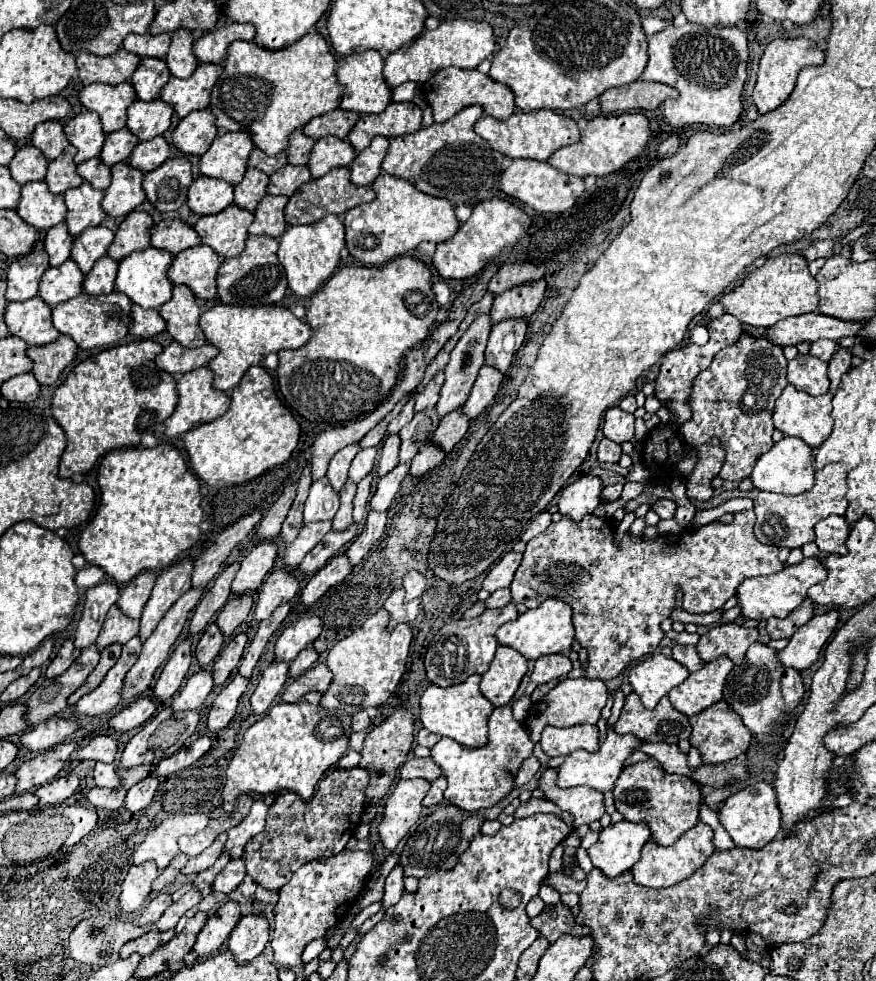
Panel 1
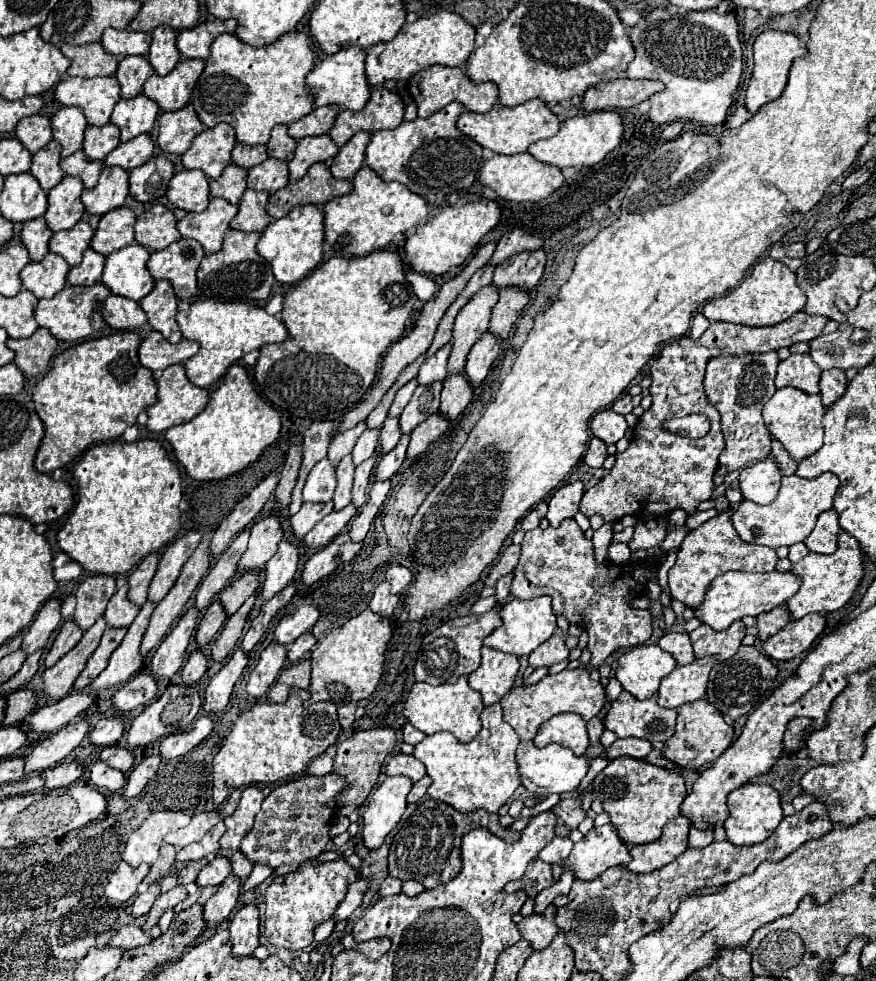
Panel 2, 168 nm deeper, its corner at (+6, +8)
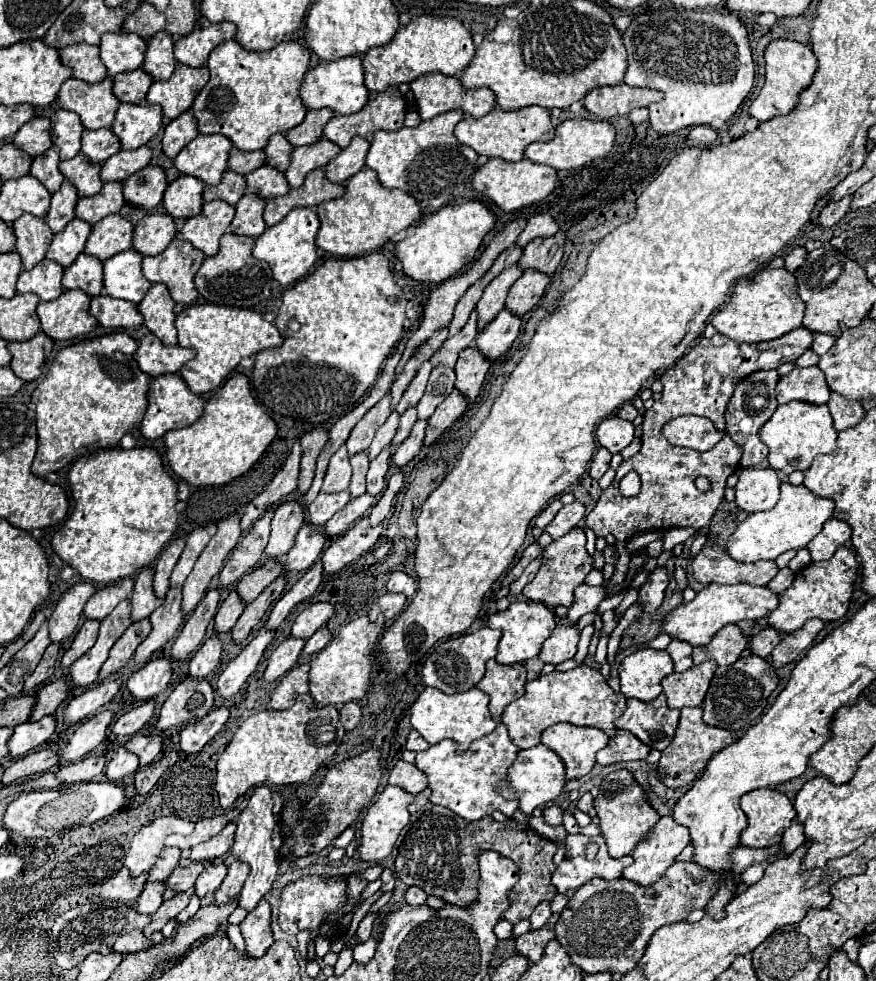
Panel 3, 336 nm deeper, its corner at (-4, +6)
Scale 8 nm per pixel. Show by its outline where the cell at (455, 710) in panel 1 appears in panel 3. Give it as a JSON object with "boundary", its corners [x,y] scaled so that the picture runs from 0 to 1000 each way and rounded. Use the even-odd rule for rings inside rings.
{"boundary":[[[540,699],[529,707],[508,707],[501,705],[499,701],[485,701],[469,720],[469,738],[490,758],[499,758],[506,752],[515,752],[524,758],[529,767],[538,760],[540,754],[563,746],[565,736],[556,720],[558,720],[558,709],[549,705],[545,699]]]}

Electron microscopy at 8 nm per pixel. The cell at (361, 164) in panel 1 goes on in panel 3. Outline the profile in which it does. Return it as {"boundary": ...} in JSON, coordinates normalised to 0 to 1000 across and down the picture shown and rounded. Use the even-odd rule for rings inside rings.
{"boundary":[[[405,139],[396,151],[387,155],[373,169],[371,177],[378,186],[396,186],[403,177],[408,177],[417,169],[417,159],[421,155],[421,143]]]}

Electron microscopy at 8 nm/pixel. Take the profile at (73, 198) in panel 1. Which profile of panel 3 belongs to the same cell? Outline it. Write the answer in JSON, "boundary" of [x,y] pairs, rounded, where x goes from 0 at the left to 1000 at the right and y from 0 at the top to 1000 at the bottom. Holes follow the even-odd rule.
{"boundary":[[[76,183],[70,188],[70,192],[58,200],[58,212],[51,220],[51,226],[61,236],[74,234],[74,230],[86,222],[86,210],[90,206],[88,192],[79,188]]]}

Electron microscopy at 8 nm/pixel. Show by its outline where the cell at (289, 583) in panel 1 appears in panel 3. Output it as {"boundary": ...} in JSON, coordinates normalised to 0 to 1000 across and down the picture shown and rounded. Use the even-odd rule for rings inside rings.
{"boundary":[[[348,534],[339,548],[337,557],[325,567],[325,579],[332,585],[346,585],[350,583],[366,567],[371,559],[371,544],[366,538],[357,538],[355,534]]]}

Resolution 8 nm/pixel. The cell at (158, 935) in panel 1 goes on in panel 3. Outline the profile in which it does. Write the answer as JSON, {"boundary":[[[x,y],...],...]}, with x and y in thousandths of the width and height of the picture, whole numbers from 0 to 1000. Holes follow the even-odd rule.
{"boundary":[[[152,948],[152,950],[147,950],[147,952],[140,952],[140,954],[131,960],[129,968],[131,968],[131,970],[138,970],[138,972],[147,972],[147,970],[166,968],[166,966],[170,966],[170,964],[175,964],[172,956],[168,956],[161,948]]]}

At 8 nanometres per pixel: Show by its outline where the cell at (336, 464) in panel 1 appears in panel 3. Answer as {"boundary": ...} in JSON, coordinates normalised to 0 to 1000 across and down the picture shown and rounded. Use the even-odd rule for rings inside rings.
{"boundary":[[[442,402],[442,404],[439,404],[435,410],[430,410],[430,412],[410,428],[410,432],[401,438],[401,444],[398,444],[396,451],[394,451],[394,455],[396,455],[396,459],[398,459],[398,465],[403,465],[403,463],[408,463],[408,461],[421,457],[421,453],[424,453],[424,449],[426,449],[426,444],[428,444],[428,438],[442,428],[444,422],[446,422],[446,418],[444,418],[444,402]]]}

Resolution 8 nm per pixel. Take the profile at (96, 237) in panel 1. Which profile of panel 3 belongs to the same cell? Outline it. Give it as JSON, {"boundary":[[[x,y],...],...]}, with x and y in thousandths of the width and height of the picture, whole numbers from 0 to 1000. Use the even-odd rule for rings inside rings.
{"boundary":[[[90,222],[81,224],[72,236],[61,241],[61,247],[54,255],[54,263],[76,273],[79,269],[83,269],[83,265],[88,265],[90,259],[95,259],[102,239],[104,239],[102,226]]]}

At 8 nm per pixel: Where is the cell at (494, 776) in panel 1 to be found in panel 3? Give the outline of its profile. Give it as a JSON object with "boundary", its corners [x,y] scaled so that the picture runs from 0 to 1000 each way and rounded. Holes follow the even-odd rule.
{"boundary":[[[567,736],[567,742],[561,748],[542,754],[535,765],[524,767],[522,756],[503,754],[501,758],[476,769],[474,781],[483,785],[490,793],[490,803],[494,805],[490,815],[494,820],[508,822],[531,836],[549,836],[551,832],[561,832],[565,826],[572,826],[574,830],[584,833],[592,818],[576,815],[572,807],[567,807],[567,801],[576,797],[579,785],[583,783],[590,769],[592,762],[581,752],[579,740],[574,736]]]}

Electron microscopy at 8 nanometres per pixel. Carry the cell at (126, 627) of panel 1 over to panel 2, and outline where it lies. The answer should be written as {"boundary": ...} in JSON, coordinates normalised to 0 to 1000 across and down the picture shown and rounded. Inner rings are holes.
{"boundary":[[[145,593],[136,595],[134,603],[129,606],[129,610],[124,612],[122,622],[120,622],[122,638],[127,638],[127,640],[147,638],[154,632],[154,628],[159,626],[159,622],[161,620],[154,618],[152,614],[147,614],[147,610],[145,610]]]}

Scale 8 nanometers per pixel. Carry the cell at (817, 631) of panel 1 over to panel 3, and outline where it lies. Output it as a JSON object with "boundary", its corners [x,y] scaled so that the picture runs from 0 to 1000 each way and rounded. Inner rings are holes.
{"boundary":[[[928,630],[928,632],[921,632],[917,640],[912,640],[910,644],[903,644],[903,646],[894,646],[894,652],[882,661],[880,665],[880,675],[885,681],[892,681],[901,675],[908,675],[912,673],[919,663],[928,656],[930,648],[939,642],[939,632],[935,630]]]}

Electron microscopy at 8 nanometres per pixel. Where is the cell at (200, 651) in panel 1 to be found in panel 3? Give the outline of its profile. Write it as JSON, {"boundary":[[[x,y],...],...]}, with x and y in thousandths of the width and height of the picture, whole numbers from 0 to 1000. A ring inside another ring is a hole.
{"boundary":[[[264,601],[261,603],[261,608],[255,612],[255,616],[250,618],[250,622],[248,622],[248,626],[245,626],[245,644],[248,646],[259,646],[259,644],[264,644],[264,640],[268,638],[268,634],[273,632],[273,628],[275,628],[275,624],[277,624],[277,614],[275,614],[275,610],[271,608],[271,603],[268,601]]]}

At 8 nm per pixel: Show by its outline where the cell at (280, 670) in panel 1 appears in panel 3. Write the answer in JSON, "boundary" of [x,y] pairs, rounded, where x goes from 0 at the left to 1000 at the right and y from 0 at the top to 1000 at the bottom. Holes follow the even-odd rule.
{"boundary":[[[339,650],[323,652],[312,663],[312,667],[309,667],[307,675],[305,675],[305,683],[300,687],[300,693],[303,695],[316,695],[325,685],[330,685],[337,679],[346,659],[348,659],[348,652],[339,652]]]}

